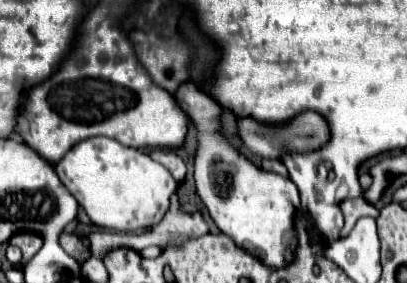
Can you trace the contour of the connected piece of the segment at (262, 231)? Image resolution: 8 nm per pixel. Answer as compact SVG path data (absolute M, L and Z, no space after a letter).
M187 81L177 91L175 97L183 111L189 113L199 131L199 149L195 157L195 183L201 201L207 205L217 227L227 233L239 247L255 255L269 267L285 267L293 259L297 245L293 219L299 209L299 191L291 179L277 173L267 173L257 169L241 153L237 153L229 141L221 135L219 125L219 105L201 91L195 83Z

